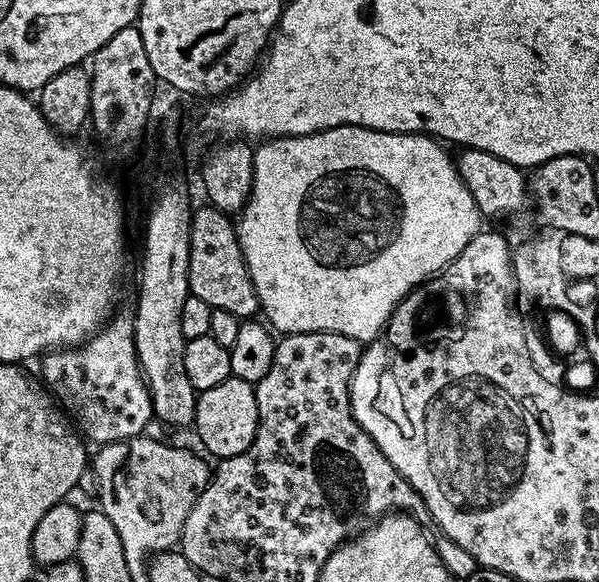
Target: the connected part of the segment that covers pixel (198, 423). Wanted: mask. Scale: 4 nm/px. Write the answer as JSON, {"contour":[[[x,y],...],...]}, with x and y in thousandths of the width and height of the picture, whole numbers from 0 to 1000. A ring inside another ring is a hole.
{"contour":[[[384,646],[372,660],[346,667],[329,677],[326,701],[326,741],[336,759],[357,780],[357,789],[399,784],[426,756],[429,741],[429,696],[426,694],[424,658]]]}

